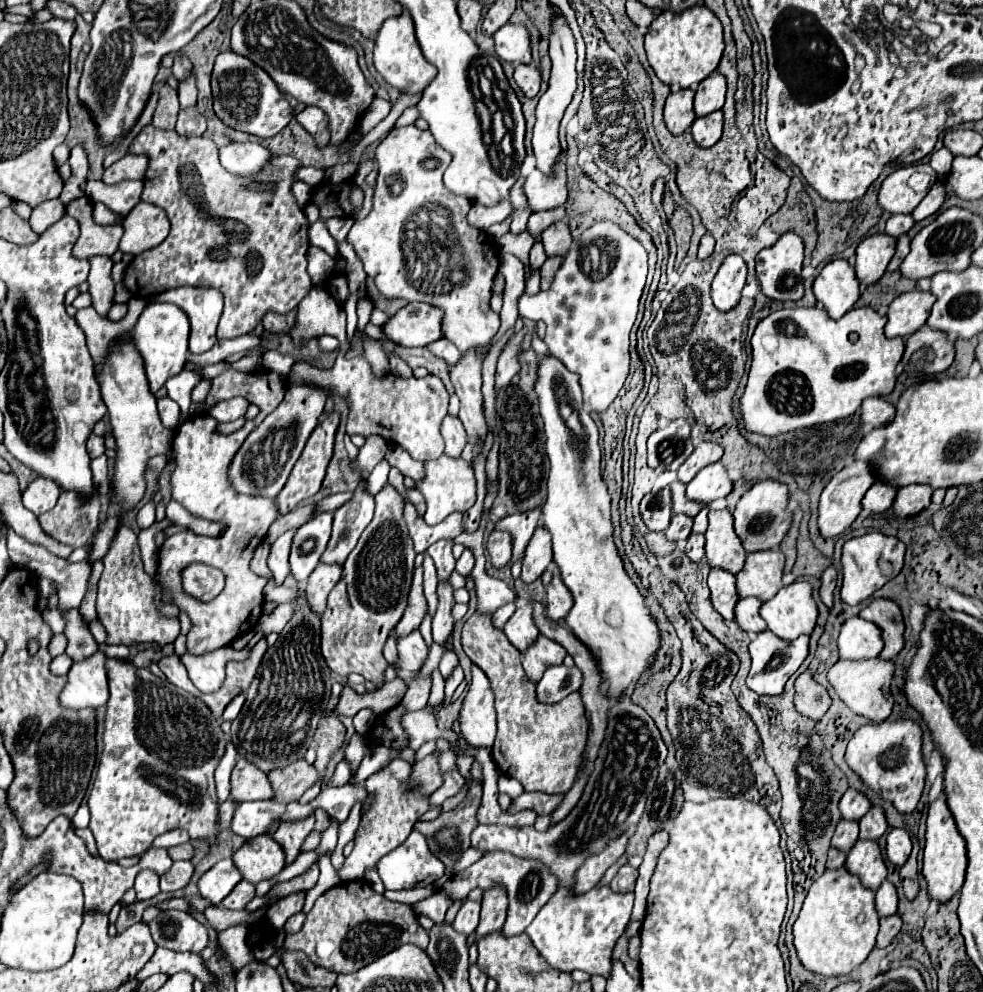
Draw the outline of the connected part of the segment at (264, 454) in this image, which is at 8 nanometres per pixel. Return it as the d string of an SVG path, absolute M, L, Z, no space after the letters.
M308 386L288 388L286 398L280 402L280 406L252 430L252 434L244 440L244 444L240 446L240 450L236 452L236 456L228 466L228 482L238 494L266 496L266 498L278 496L278 492L284 488L288 480L292 466L300 458L308 436L318 424L318 416L324 410L326 396L328 396L326 392Z

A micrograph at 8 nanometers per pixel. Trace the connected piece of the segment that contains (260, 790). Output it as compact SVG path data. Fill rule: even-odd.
M244 758L236 760L236 766L230 776L230 798L242 802L242 800L270 800L272 788L262 770L258 770L254 764L246 762Z

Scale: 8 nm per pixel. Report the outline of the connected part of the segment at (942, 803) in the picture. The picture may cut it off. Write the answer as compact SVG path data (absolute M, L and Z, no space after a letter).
M942 794L934 804L930 804L928 824L926 824L922 876L928 884L930 900L938 900L940 904L948 902L956 892L960 892L960 888L964 884L964 872L966 872L966 844L964 844L964 838L958 834L956 822L954 822L954 818L946 806L946 798Z

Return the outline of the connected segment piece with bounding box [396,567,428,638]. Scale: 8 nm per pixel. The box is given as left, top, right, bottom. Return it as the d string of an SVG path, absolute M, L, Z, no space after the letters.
M423 568L414 569L411 588L408 594L408 602L402 616L402 620L396 626L396 636L408 636L412 630L416 630L426 614L428 606L426 606L426 598L424 598L423 589Z

